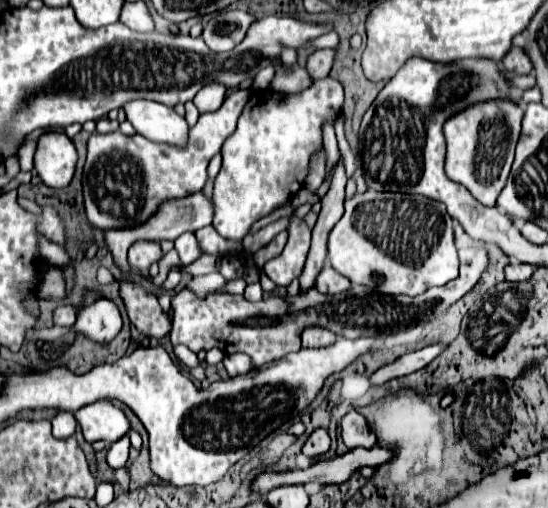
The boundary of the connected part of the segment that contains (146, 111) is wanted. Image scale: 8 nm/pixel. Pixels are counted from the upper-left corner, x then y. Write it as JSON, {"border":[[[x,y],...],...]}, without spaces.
{"border":[[[137,100],[127,102],[123,110],[127,114],[127,120],[135,126],[141,136],[177,148],[187,146],[189,124],[173,108],[151,100]]]}

